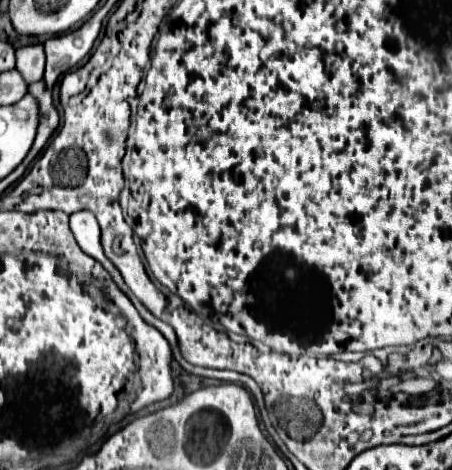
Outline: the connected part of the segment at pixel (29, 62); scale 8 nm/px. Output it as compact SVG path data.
M31 44L31 46L17 48L17 70L23 74L27 84L41 80L43 68L45 68L43 44Z

